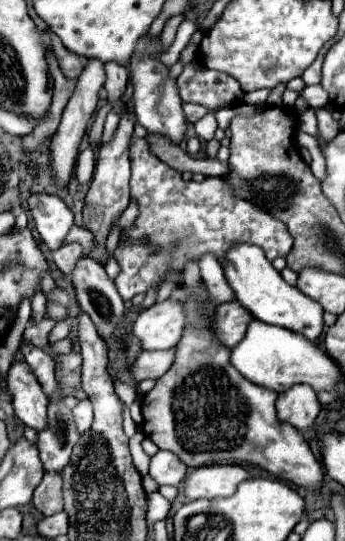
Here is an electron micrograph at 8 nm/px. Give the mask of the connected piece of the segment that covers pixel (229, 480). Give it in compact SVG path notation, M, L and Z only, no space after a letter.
M203 465L187 475L185 497L189 501L229 497L247 477L249 473L239 465Z

